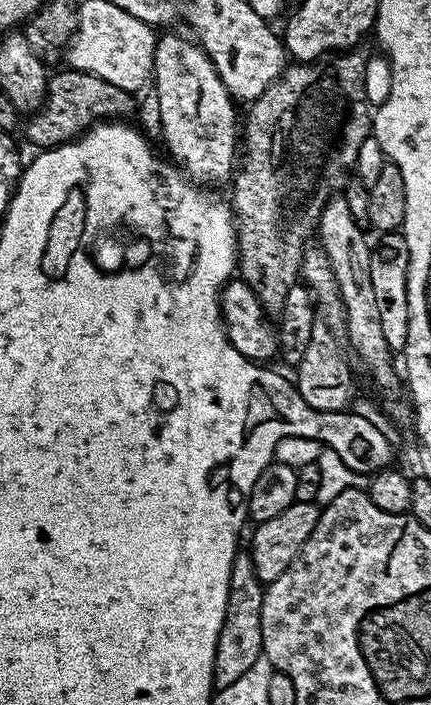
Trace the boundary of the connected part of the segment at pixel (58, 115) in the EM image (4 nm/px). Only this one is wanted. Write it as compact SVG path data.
M67 71L60 72L57 76L56 73L49 75L48 93L44 96L43 104L27 117L28 125L27 120L23 125L24 136L33 144L33 149L43 150L73 143L97 122L116 122L121 118L128 118L124 116L133 115L133 93L118 86L110 86L110 82L89 72Z

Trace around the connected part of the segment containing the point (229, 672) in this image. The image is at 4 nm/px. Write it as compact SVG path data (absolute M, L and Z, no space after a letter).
M237 551L232 569L230 570L230 590L226 598L226 618L222 622L222 630L218 634L218 649L216 653L216 669L212 675L212 683L216 686L223 686L228 682L238 682L254 662L262 659L264 647L262 646L262 602L264 601L265 585L260 583L258 574L254 574L254 562L247 551Z

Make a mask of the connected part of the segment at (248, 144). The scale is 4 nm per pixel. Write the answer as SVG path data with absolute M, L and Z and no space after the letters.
M349 50L343 54L329 54L319 60L292 62L285 67L284 73L276 77L276 81L264 91L257 100L247 105L248 117L242 120L242 155L234 172L232 184L232 200L230 207L234 213L236 226L236 251L238 253L238 276L245 280L256 291L256 297L264 305L265 313L278 314L282 310L282 302L286 302L286 293L290 286L300 280L300 266L304 257L304 249L309 247L311 238L317 231L320 215L329 200L344 188L350 173L356 167L358 150L362 150L362 142L370 139L372 132L373 109L368 109L368 88L364 85L364 71L368 68L368 56L361 50Z

